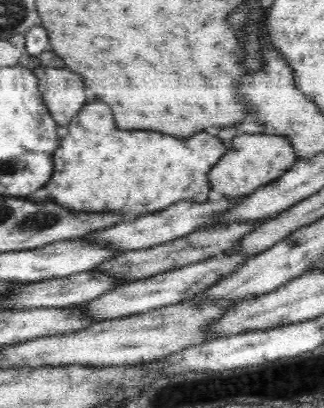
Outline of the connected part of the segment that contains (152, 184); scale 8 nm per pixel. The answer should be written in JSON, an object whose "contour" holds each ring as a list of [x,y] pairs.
{"contour":[[[104,101],[88,103],[68,125],[68,135],[54,153],[54,175],[46,183],[48,193],[56,204],[76,213],[112,211],[136,217],[160,211],[178,202],[204,203],[211,187],[208,181],[210,167],[223,157],[227,149],[216,137],[200,131],[190,139],[176,139],[156,131],[120,131],[114,123],[112,111]]]}

